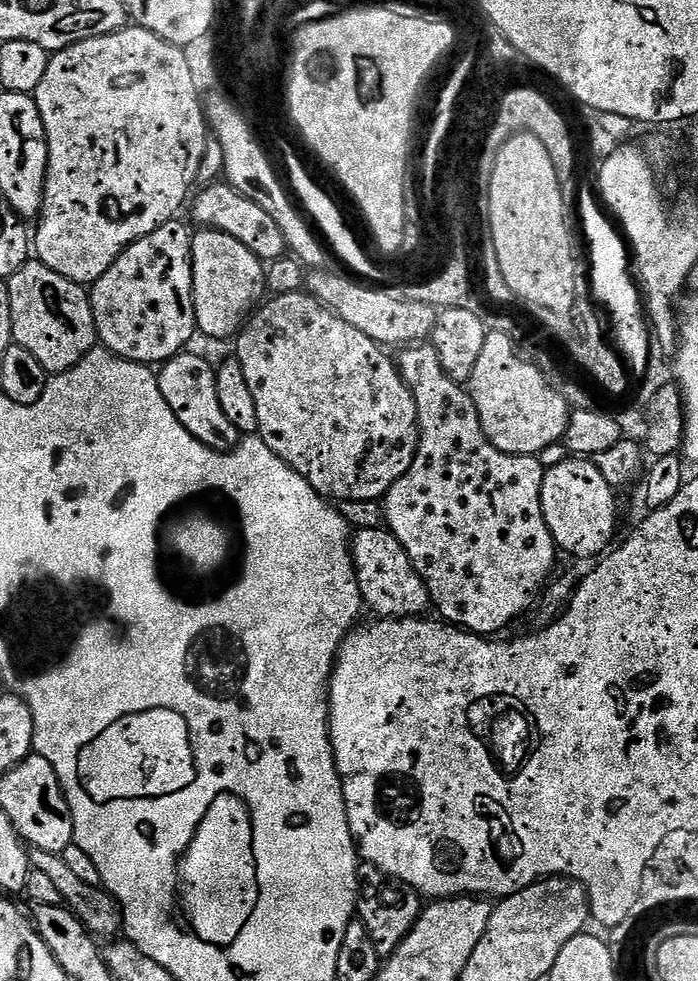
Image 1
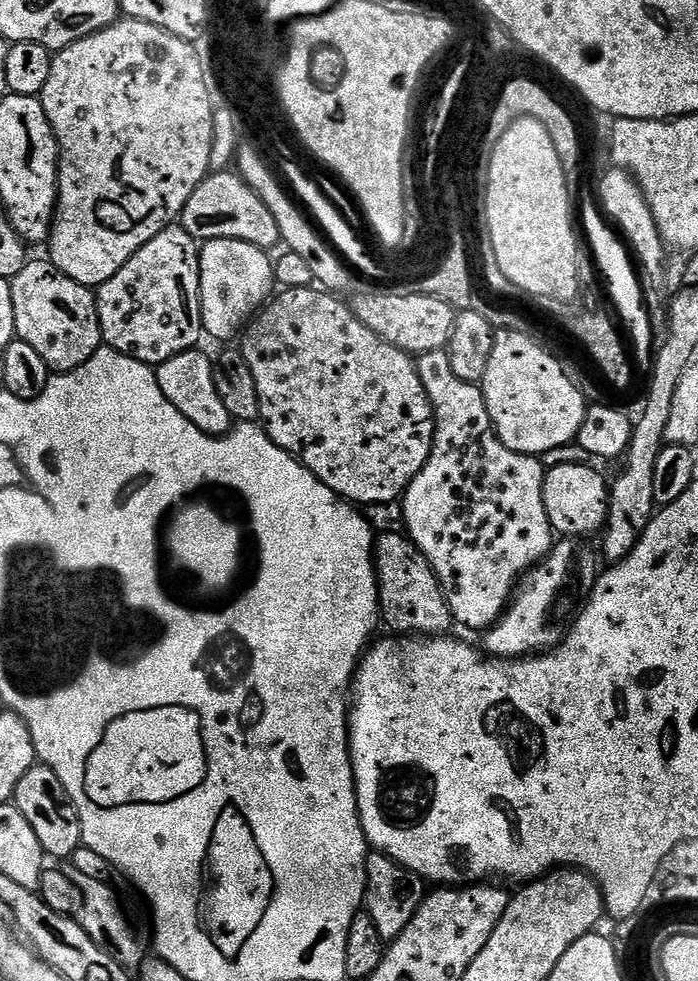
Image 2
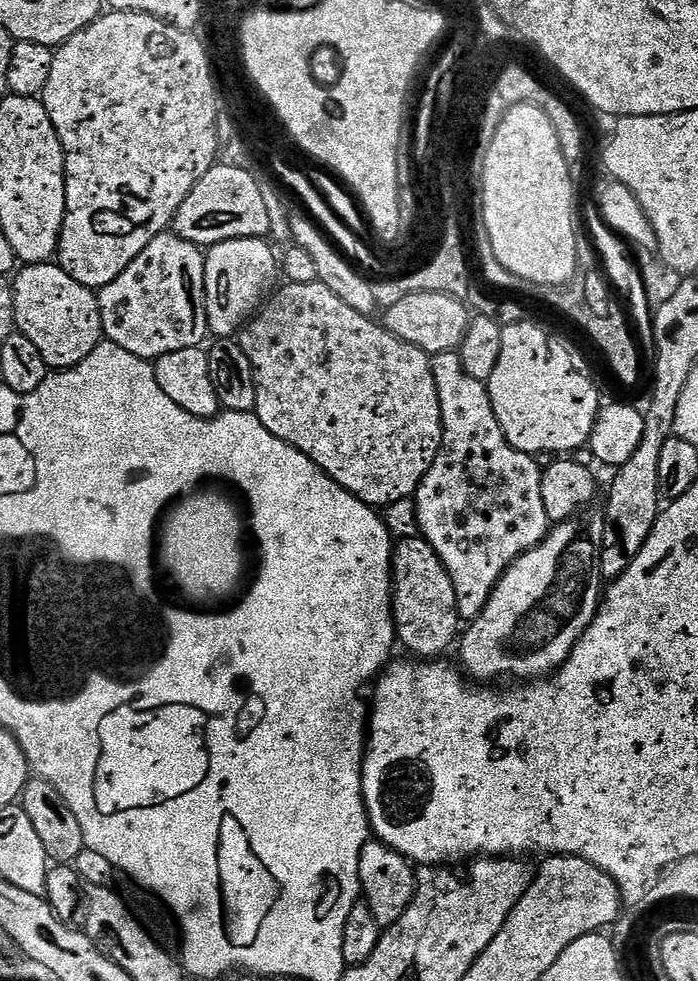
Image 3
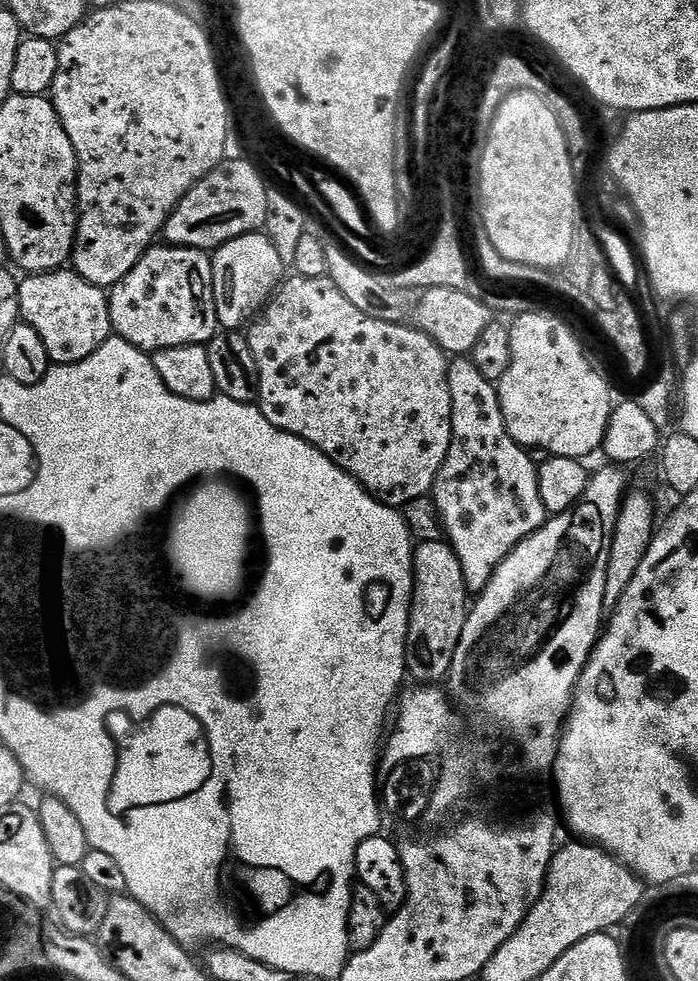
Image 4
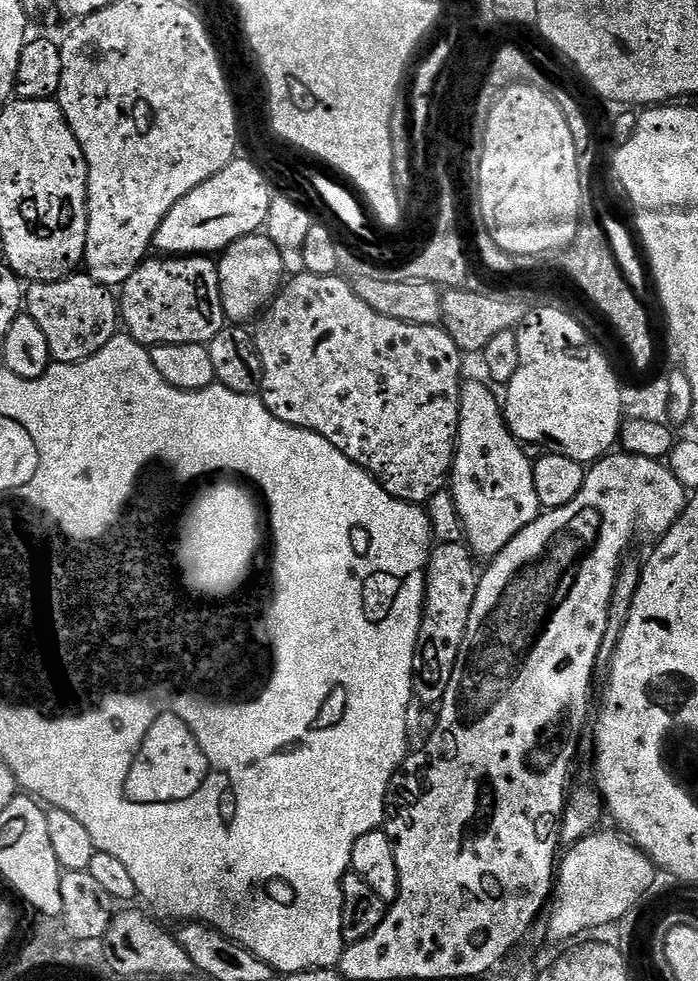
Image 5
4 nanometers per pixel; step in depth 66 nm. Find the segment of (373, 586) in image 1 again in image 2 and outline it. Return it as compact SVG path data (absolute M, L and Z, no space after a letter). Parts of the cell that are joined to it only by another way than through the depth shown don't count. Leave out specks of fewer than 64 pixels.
M382 532L374 540L374 559L376 562L376 581L380 587L380 610L385 625L392 627L396 634L415 634L417 636L442 636L453 627L452 611L442 594L442 586L426 558L409 540L399 532Z

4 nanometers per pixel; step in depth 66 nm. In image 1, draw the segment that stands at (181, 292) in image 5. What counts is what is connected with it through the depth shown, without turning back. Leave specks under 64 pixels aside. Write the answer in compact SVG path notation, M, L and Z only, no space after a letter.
M177 218L166 222L158 230L138 238L119 256L91 285L92 313L96 323L96 335L99 343L113 352L115 356L126 358L130 362L149 366L163 365L165 360L180 355L189 347L192 339L197 339L196 311L192 297L192 237L193 233Z

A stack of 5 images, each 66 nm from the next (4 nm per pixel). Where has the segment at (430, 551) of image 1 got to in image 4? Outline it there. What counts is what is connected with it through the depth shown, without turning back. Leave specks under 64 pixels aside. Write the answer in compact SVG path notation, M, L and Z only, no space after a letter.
M468 356L455 357L448 366L448 385L452 395L452 437L446 462L438 470L430 499L436 506L440 526L446 543L458 554L462 562L462 574L469 593L479 594L490 582L494 570L530 534L544 525L549 512L542 506L542 494L538 494L538 464L532 461L529 449L523 448L506 430L502 418L500 393L491 380L482 378L478 366Z

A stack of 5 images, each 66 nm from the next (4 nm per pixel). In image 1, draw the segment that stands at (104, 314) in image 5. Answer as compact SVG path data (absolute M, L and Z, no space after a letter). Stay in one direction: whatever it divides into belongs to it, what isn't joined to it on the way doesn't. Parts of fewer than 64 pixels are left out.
M32 258L13 276L7 277L10 294L10 322L12 339L22 350L30 350L45 372L59 374L69 372L84 355L97 347L96 323L92 313L92 298L83 284L54 274L50 266Z

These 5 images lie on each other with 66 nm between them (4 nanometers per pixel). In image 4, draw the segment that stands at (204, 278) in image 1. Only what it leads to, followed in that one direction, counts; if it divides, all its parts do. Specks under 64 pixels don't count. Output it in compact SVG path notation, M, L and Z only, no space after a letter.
M263 231L239 236L215 249L212 281L217 325L224 330L240 330L259 316L285 279L284 269L286 263L279 258L274 243Z

